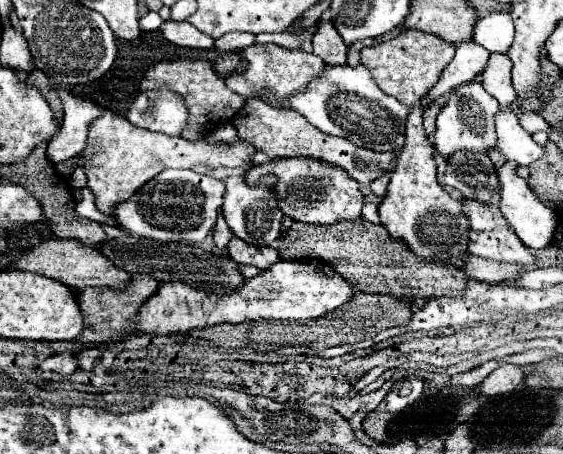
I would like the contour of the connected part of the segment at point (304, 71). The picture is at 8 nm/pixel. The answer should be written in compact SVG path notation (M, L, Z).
M254 44L250 48L244 48L240 52L240 56L248 62L244 72L232 72L224 82L232 92L238 92L242 96L248 94L256 94L260 88L268 88L272 90L278 98L288 98L292 96L294 90L304 90L306 84L318 76L324 70L324 62L312 54L312 52L304 52L304 50L284 50L276 44Z

